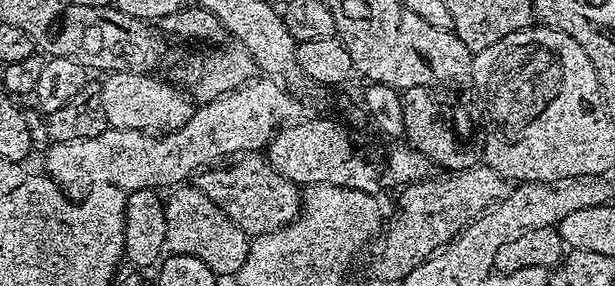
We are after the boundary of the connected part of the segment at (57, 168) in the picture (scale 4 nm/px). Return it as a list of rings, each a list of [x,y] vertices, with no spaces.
[[[263,79],[254,81],[248,87],[229,90],[226,95],[202,106],[196,113],[189,116],[182,131],[169,138],[163,144],[148,144],[142,139],[136,139],[134,135],[122,135],[111,131],[98,135],[98,139],[89,139],[83,142],[72,142],[57,147],[47,148],[46,169],[47,176],[71,194],[78,194],[83,189],[98,184],[112,184],[122,187],[129,193],[135,193],[138,189],[152,189],[154,187],[179,186],[191,170],[198,167],[209,166],[226,155],[238,155],[255,153],[258,147],[262,147],[269,139],[273,131],[276,131],[282,123],[300,115],[300,108],[287,97],[282,90],[277,89],[274,83]]]

